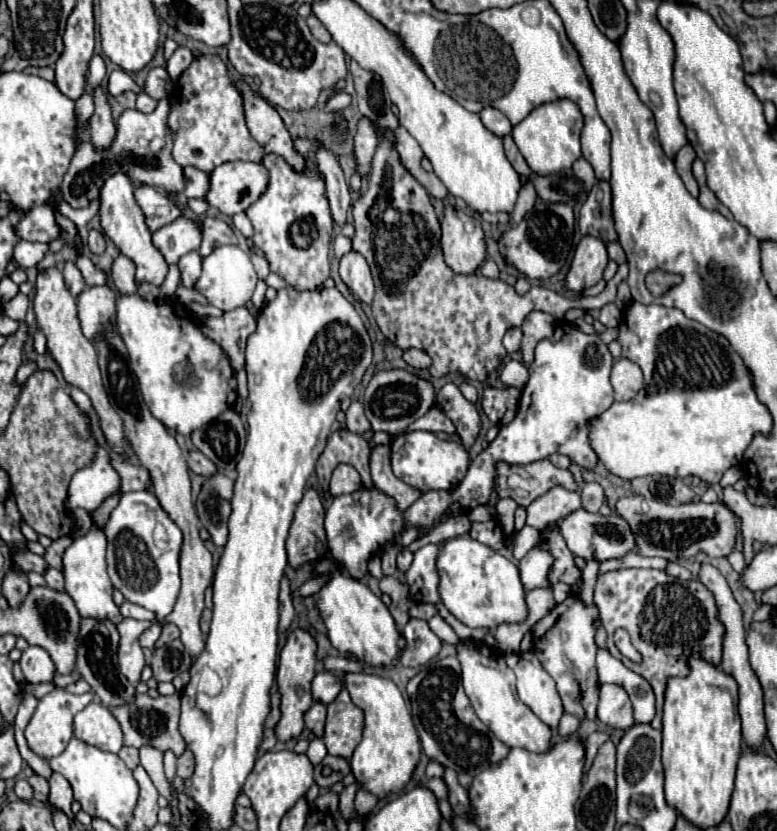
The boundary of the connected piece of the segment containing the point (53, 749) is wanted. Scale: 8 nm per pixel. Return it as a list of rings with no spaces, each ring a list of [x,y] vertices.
[[[61,687],[53,689],[49,695],[45,695],[39,701],[39,705],[37,705],[27,729],[25,729],[25,739],[27,739],[29,749],[33,753],[37,753],[41,759],[51,759],[51,757],[59,755],[67,747],[67,741],[73,737],[73,717],[75,717],[75,713],[79,713],[91,701],[93,701],[93,693],[73,695],[73,693],[67,693]]]

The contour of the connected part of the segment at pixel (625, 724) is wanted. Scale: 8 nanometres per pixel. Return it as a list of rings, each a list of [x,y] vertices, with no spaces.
[[[601,685],[597,717],[613,729],[629,729],[635,723],[629,695],[621,685]]]

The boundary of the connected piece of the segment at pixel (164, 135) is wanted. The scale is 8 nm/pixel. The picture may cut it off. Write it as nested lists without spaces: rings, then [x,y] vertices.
[[[161,99],[157,109],[153,113],[141,113],[137,109],[125,109],[119,119],[115,121],[117,125],[117,137],[113,139],[111,147],[107,149],[95,149],[91,141],[81,141],[69,171],[65,173],[61,193],[63,199],[79,209],[87,207],[91,201],[99,199],[99,189],[103,187],[105,179],[109,179],[113,173],[125,173],[133,185],[151,185],[155,189],[169,193],[183,193],[185,189],[185,177],[183,177],[183,167],[175,163],[171,157],[171,147],[173,147],[173,137],[167,125],[169,117],[169,99]]]

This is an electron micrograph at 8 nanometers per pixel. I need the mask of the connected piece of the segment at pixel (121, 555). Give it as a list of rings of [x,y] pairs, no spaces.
[[[131,491],[123,493],[119,505],[111,511],[105,535],[109,541],[107,569],[113,587],[119,589],[127,601],[153,611],[157,621],[163,623],[179,595],[181,529],[171,521],[151,491]]]

